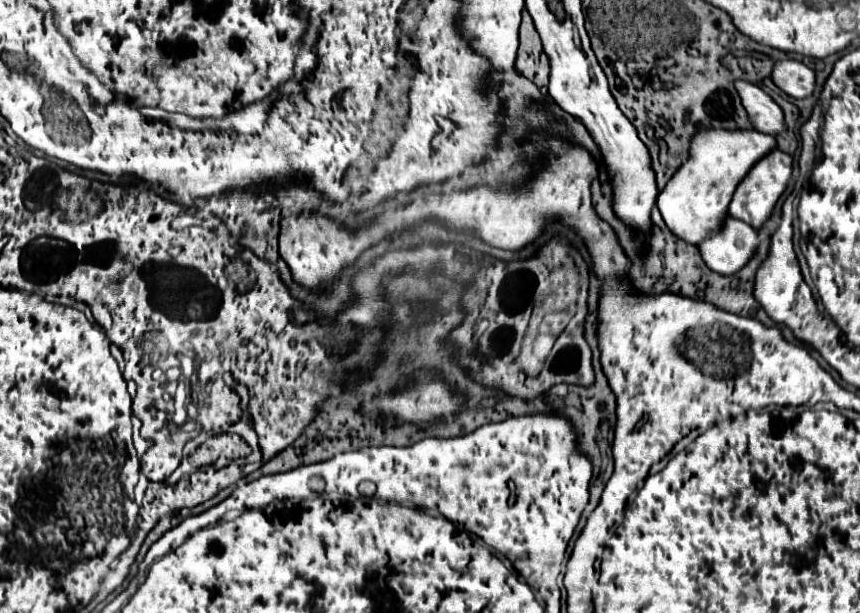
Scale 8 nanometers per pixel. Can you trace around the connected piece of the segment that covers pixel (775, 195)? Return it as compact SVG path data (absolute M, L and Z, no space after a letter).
M778 148L774 152L770 152L770 156L764 156L762 160L758 160L758 164L754 164L754 168L744 176L742 184L738 184L738 188L732 196L728 214L750 224L752 228L760 228L770 218L780 194L786 190L790 172L792 172L792 156Z

